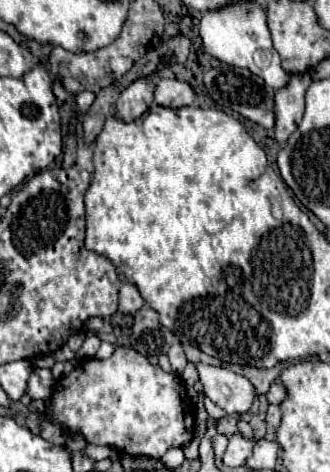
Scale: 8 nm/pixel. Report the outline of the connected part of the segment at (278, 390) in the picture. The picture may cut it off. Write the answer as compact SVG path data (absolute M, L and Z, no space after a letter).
M281 381L271 383L271 389L269 389L269 393L267 393L267 399L269 399L269 403L275 403L275 405L279 405L281 401L285 401L285 399L287 399L287 389L285 389L285 385L283 385Z

